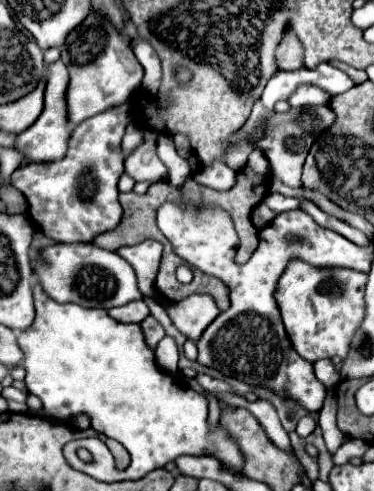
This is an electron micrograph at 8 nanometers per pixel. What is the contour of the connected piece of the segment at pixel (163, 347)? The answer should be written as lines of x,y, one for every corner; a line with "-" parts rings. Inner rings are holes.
164,337
156,347
156,361
168,373
178,373
178,345
174,337

